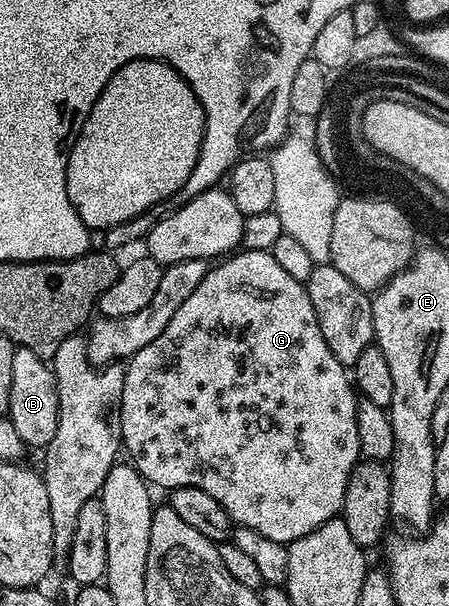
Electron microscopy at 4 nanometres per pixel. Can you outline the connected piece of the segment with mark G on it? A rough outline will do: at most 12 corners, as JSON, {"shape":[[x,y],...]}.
{"shape":[[271,251],[127,358],[119,440],[281,543],[343,510],[358,393]]}

